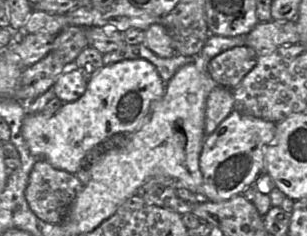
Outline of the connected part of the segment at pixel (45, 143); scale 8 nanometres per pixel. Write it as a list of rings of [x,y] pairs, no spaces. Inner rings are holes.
[[[125,59],[104,65],[89,79],[84,94],[73,102],[64,103],[55,115],[26,115],[22,135],[36,159],[75,174],[85,154],[99,142],[113,134],[134,132],[150,105],[163,96],[165,87],[155,65],[145,59]]]

